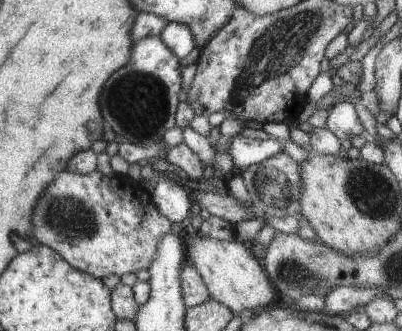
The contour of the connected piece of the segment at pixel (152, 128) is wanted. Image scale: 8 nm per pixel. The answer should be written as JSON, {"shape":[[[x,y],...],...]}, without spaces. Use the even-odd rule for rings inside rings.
{"shape":[[[150,37],[135,42],[131,60],[113,74],[103,90],[101,114],[105,124],[124,142],[142,147],[159,143],[167,130],[176,126],[175,116],[182,89],[182,60],[179,59],[160,37]]]}

